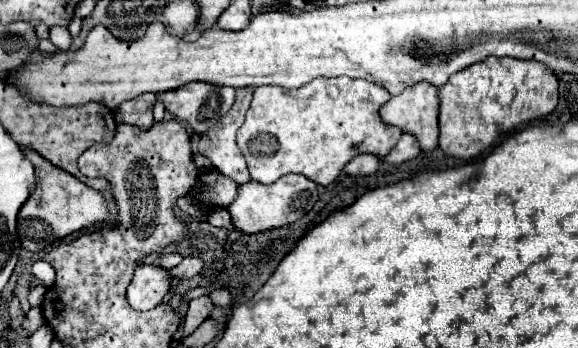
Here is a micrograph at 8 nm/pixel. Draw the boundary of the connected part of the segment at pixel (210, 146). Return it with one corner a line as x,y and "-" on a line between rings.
242,88
236,94
234,108
208,132
200,138
200,154
204,154
212,166
222,174
234,180
236,184
250,182
246,160
236,146
236,130
244,122
244,114
250,106
252,88

